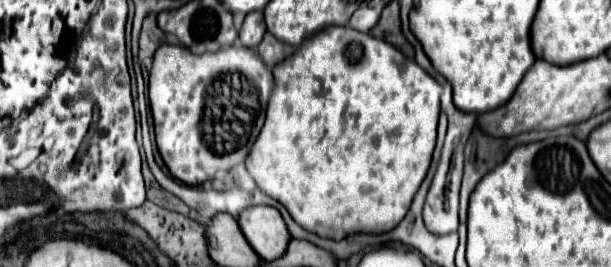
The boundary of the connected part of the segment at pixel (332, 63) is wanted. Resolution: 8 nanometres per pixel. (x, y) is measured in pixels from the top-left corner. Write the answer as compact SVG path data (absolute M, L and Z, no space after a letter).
M325 27L323 31L319 31L319 35L311 35L311 39L305 39L291 57L287 57L285 61L273 67L273 77L275 77L275 87L267 105L265 125L245 159L247 171L257 183L257 187L271 199L279 201L303 229L317 233L319 237L345 239L347 235L353 233L379 235L395 229L397 223L401 223L403 215L409 211L411 199L431 165L431 155L437 141L437 117L439 117L439 97L441 97L439 83L431 75L427 75L415 61L407 59L401 51L397 51L393 45L385 43L383 39L371 37L369 33L359 33L351 27Z

